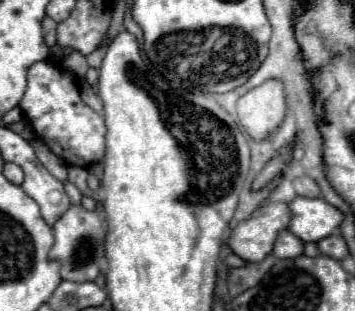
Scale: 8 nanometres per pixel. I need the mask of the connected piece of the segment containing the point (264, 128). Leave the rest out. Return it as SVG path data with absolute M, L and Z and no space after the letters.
M268 79L266 83L250 89L238 99L236 113L248 137L254 141L264 141L284 121L284 83L280 79Z

